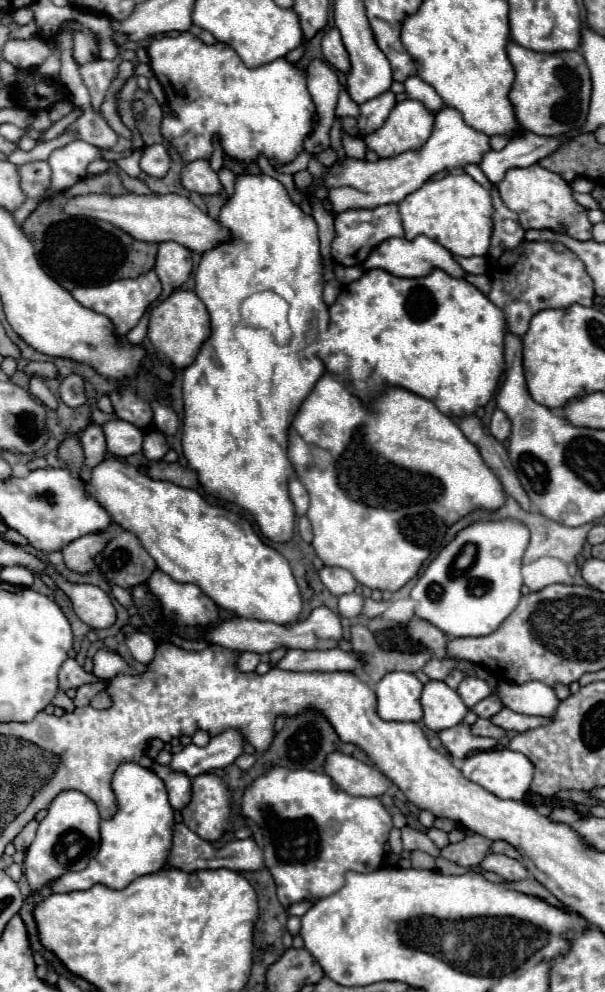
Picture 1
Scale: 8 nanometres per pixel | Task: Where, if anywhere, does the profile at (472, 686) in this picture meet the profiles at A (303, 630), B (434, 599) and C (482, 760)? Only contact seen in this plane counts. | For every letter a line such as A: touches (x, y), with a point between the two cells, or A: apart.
A: apart
B: apart
C: apart

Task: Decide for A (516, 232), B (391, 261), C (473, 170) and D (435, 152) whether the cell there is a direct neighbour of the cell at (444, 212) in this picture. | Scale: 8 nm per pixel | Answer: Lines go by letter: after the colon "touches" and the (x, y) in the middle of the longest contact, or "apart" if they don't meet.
A: touches (492, 222)
B: touches (432, 240)
C: touches (475, 180)
D: touches (415, 189)

